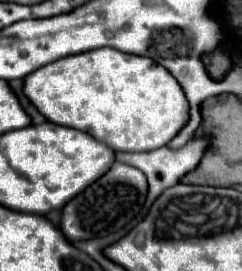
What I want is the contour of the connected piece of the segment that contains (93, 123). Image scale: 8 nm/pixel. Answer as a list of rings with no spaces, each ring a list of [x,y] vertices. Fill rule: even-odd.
[[[110,47],[58,59],[24,79],[24,95],[52,123],[72,127],[96,137],[114,151],[150,151],[164,147],[188,121],[188,101],[178,81],[148,57],[128,55]]]

